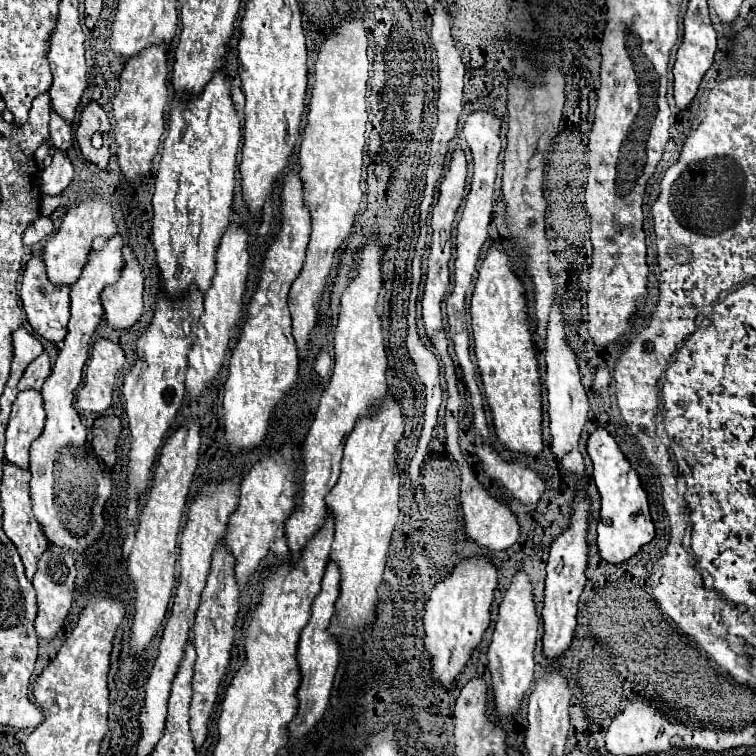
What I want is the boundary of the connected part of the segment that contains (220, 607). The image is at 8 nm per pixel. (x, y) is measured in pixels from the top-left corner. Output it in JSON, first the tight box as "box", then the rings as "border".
{"box":[191,542,239,750],"border":[[[223,542],[219,544],[217,552],[213,554],[213,564],[211,572],[207,578],[207,586],[201,596],[201,604],[195,614],[193,622],[193,640],[191,644],[197,650],[197,660],[195,660],[195,674],[193,674],[193,698],[191,698],[191,738],[195,744],[195,750],[201,750],[203,742],[207,740],[207,722],[213,712],[215,700],[217,700],[217,690],[219,684],[227,672],[229,660],[231,660],[231,648],[233,648],[233,626],[239,610],[239,586],[233,576],[233,556],[225,552]]]}

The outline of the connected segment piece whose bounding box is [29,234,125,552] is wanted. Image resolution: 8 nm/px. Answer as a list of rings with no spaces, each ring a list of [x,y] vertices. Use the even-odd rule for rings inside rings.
[[[121,234],[109,236],[109,238],[97,238],[93,242],[93,250],[89,254],[87,264],[83,266],[83,272],[79,280],[71,286],[71,320],[69,320],[69,332],[63,340],[63,346],[59,350],[55,368],[51,376],[43,384],[43,400],[45,400],[45,412],[47,412],[47,422],[43,434],[31,444],[31,460],[29,460],[29,470],[31,470],[31,502],[33,502],[33,514],[35,518],[43,524],[45,536],[51,544],[59,544],[65,550],[75,550],[83,552],[89,544],[93,544],[101,530],[103,530],[103,504],[107,502],[111,494],[111,480],[103,474],[99,460],[95,454],[91,454],[87,446],[87,428],[81,424],[81,418],[73,406],[73,392],[81,382],[83,366],[89,358],[89,342],[91,336],[95,334],[99,322],[103,320],[103,304],[101,304],[101,292],[105,286],[117,282],[119,272],[123,268],[123,238]]]

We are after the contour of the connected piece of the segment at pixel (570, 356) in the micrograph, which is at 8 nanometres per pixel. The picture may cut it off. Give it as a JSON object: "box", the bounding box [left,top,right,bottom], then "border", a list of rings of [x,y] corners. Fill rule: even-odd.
{"box":[545,304,587,480],"border":[[[555,304],[551,308],[551,320],[549,320],[549,328],[547,328],[547,352],[545,352],[545,360],[547,360],[547,376],[545,376],[545,386],[547,386],[547,414],[549,414],[549,430],[551,430],[551,452],[557,458],[557,464],[569,474],[569,478],[573,480],[581,480],[585,474],[585,464],[583,464],[583,456],[577,450],[577,442],[583,430],[583,424],[587,422],[587,394],[581,386],[581,378],[579,378],[579,366],[575,360],[575,354],[571,352],[569,344],[565,342],[563,336],[563,314],[561,314],[561,306]]]}

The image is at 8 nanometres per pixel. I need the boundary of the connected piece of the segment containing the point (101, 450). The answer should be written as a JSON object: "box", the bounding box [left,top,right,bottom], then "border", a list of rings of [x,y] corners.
{"box":[91,416,121,466],"border":[[[99,416],[93,422],[93,438],[91,438],[91,446],[93,452],[107,464],[113,466],[115,464],[115,446],[117,446],[117,436],[121,432],[121,420],[117,416]]]}

